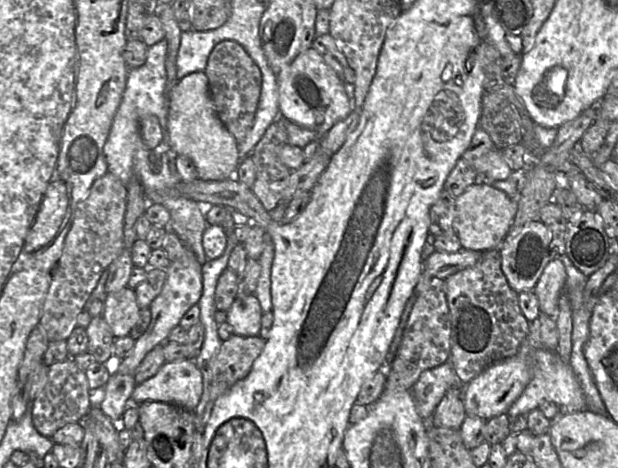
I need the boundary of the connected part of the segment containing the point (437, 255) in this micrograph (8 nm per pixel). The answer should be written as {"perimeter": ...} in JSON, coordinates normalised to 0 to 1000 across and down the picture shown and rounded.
{"perimeter":[[[746,530],[738,538],[704,534],[684,560],[684,573],[701,592],[722,596],[744,577],[772,562],[780,538]]]}

